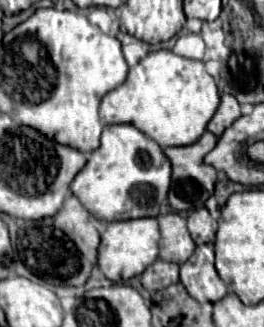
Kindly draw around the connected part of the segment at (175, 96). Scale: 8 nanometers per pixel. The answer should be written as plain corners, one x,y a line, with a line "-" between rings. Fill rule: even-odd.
158,50
158,52
150,52
136,66
132,66
126,80
102,98
100,120
104,124
132,124
140,132
150,136
154,142
158,142
162,148
188,146
188,144
194,144
206,132
206,124
214,116
218,102
220,102
220,96
218,96
216,82
204,70
202,62
182,58
172,50

